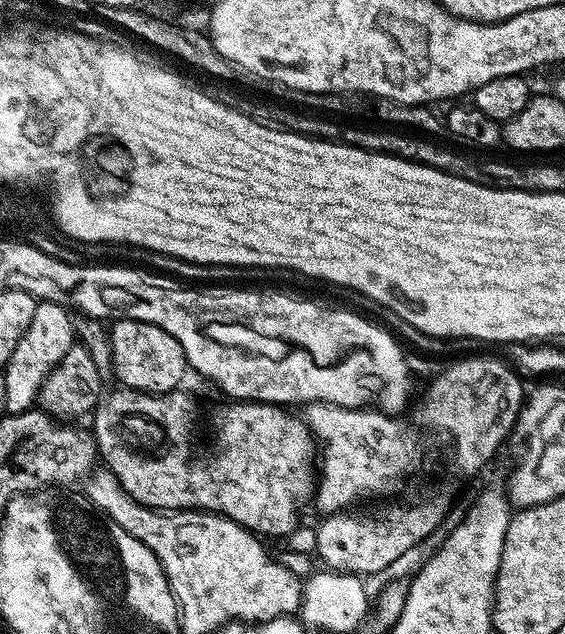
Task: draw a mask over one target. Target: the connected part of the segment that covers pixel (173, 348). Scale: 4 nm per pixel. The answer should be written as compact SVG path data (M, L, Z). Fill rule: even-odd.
M118 319L111 324L110 340L112 343L112 374L121 379L125 388L133 391L147 391L150 395L164 395L181 386L184 374L190 368L182 345L153 323L143 323L133 319Z

